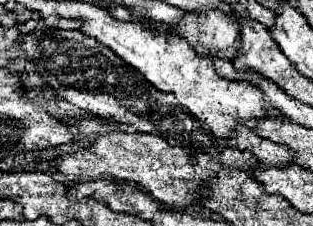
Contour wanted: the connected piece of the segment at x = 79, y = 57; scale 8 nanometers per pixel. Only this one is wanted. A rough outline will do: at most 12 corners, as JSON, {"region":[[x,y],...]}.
{"region":[[78,30],[20,48],[58,96],[172,146],[292,162],[248,124],[216,138],[138,70]]}

